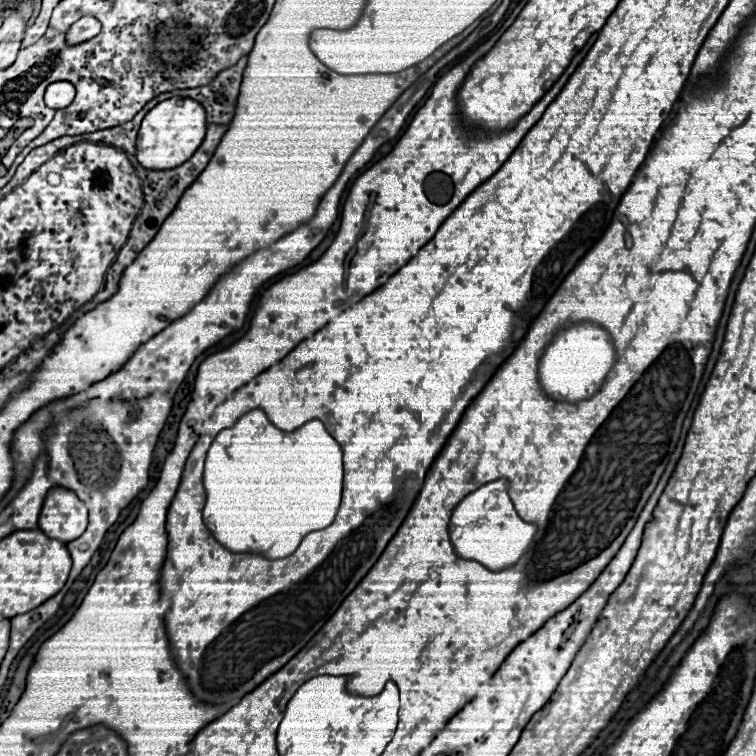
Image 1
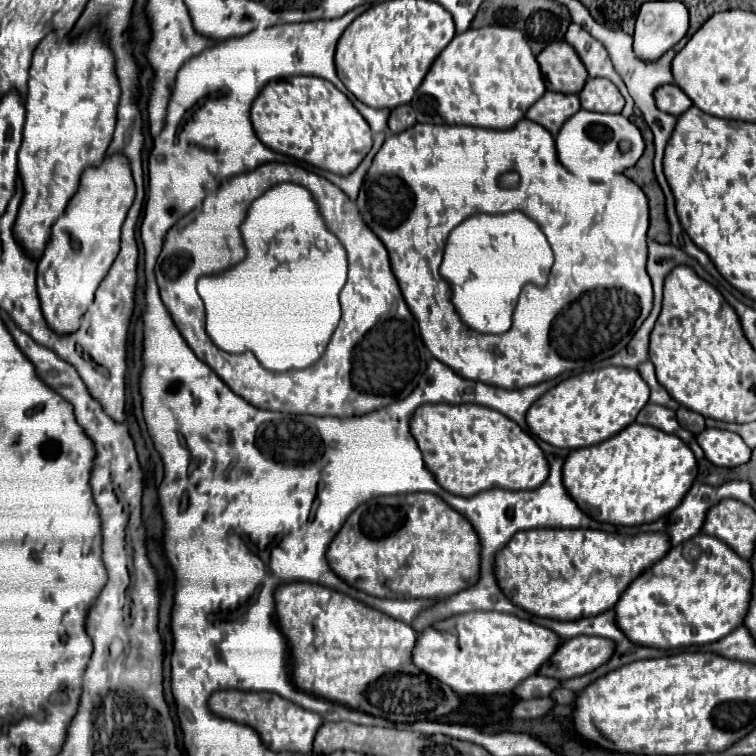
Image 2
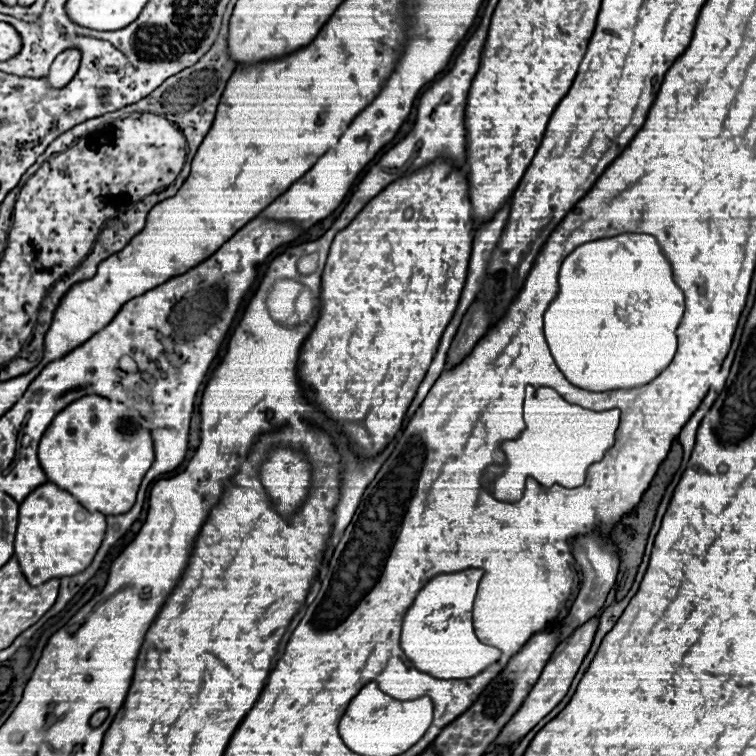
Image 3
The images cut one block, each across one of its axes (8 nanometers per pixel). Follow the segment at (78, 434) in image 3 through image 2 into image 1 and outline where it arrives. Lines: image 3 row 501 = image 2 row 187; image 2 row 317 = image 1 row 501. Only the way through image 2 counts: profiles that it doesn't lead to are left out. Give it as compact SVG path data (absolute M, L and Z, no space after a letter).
M52 488L46 494L40 514L40 530L48 538L68 544L80 538L86 526L88 526L88 508L72 490Z

